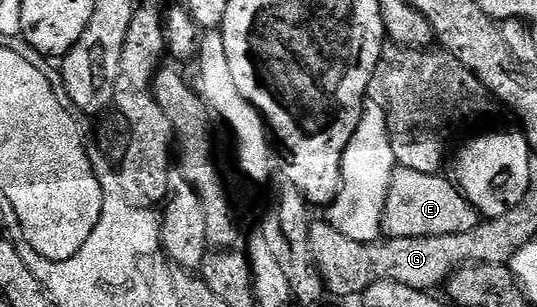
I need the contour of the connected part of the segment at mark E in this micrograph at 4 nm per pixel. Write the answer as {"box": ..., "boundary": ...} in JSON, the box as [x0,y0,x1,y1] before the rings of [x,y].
{"box":[382,167,477,239],"boundary":[[[404,167],[396,169],[385,197],[382,234],[388,239],[400,239],[469,233],[477,222],[475,207],[450,178],[443,178],[442,174],[417,173],[414,169]]]}

